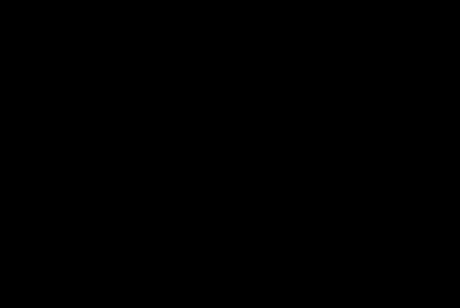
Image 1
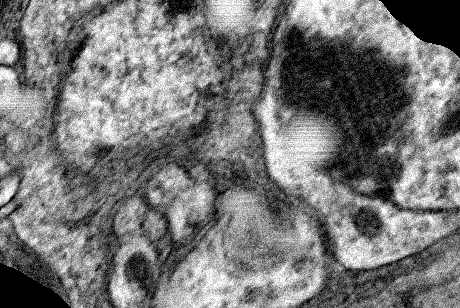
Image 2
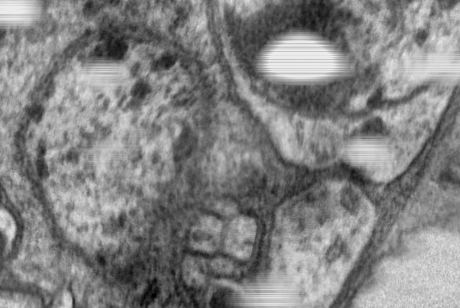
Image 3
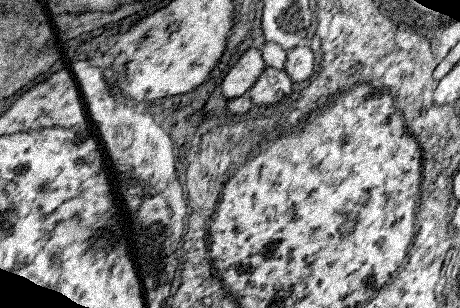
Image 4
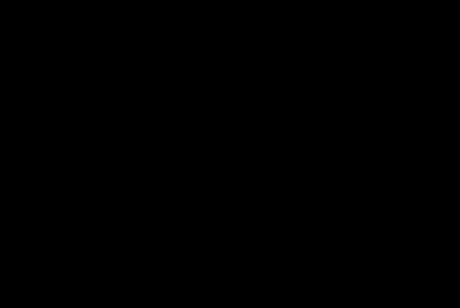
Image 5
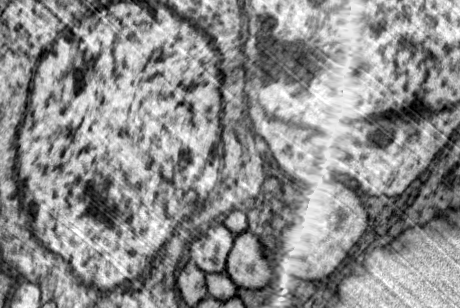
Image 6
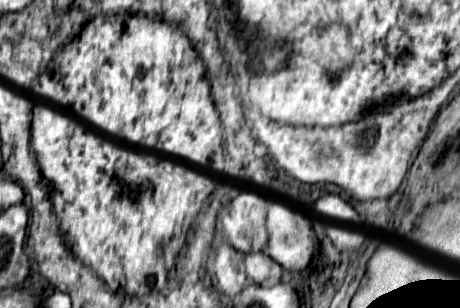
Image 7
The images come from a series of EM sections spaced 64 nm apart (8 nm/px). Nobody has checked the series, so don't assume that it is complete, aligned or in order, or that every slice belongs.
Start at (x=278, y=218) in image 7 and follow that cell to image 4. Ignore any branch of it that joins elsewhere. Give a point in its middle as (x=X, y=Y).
(x=238, y=82)

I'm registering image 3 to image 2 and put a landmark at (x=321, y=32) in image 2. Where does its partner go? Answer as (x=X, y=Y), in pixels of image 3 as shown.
(x=245, y=3)

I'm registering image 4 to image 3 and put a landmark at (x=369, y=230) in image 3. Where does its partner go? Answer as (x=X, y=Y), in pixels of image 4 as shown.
(x=132, y=30)

